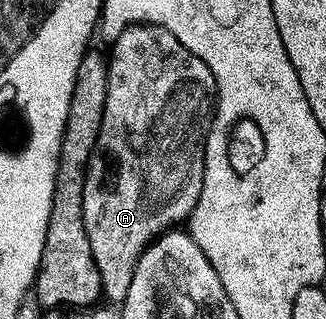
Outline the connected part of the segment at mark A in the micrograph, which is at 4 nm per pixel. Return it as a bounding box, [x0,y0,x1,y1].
[81,25,217,301]

